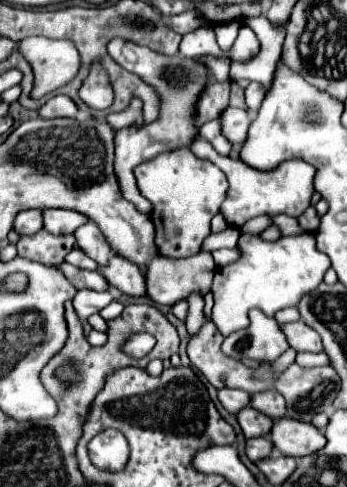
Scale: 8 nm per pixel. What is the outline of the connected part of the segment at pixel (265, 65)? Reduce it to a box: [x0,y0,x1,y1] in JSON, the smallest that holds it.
[230,16,285,88]

